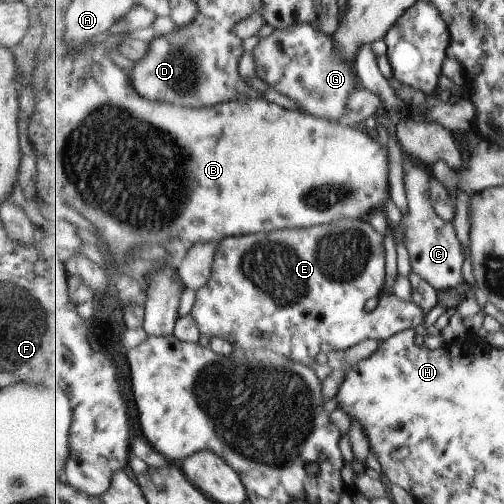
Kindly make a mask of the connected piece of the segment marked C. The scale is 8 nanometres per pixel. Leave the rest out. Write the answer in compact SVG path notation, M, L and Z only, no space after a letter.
M419 166L411 167L409 172L405 173L404 183L409 209L401 218L398 227L402 231L404 245L411 258L412 270L439 293L443 293L466 284L463 276L465 250L457 238L453 224L437 215L429 193L430 178Z

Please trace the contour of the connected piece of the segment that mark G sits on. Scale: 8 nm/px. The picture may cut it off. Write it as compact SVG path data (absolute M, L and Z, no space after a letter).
M298 24L275 29L266 38L261 38L253 49L256 61L256 74L270 88L295 101L306 113L327 121L341 121L348 112L348 97L361 86L354 62L346 59L340 46L331 35L321 32L315 24Z

